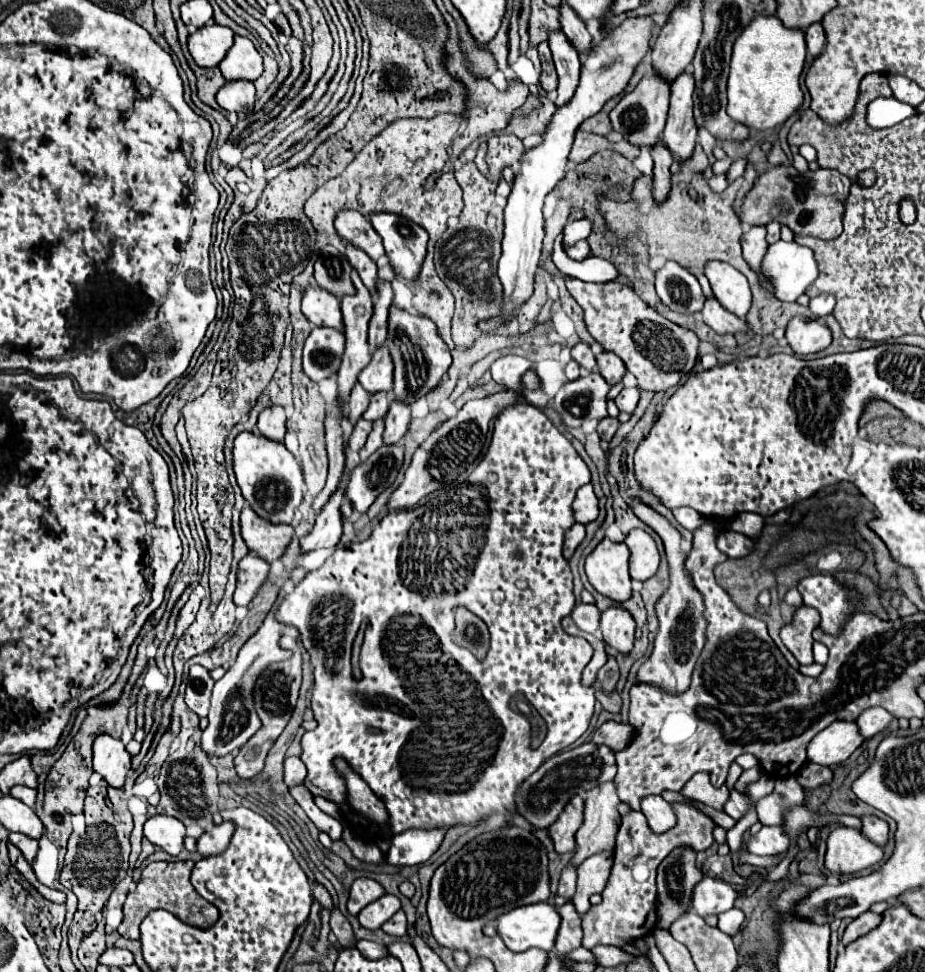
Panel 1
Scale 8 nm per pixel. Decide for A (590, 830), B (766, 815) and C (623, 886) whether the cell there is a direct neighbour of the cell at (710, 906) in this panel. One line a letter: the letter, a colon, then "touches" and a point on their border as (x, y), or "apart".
A: apart
B: apart
C: apart

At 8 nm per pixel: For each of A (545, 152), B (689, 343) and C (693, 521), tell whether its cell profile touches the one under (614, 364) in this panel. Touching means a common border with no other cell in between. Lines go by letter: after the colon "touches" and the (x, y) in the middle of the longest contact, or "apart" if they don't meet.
A: apart
B: touches (618, 356)
C: apart

